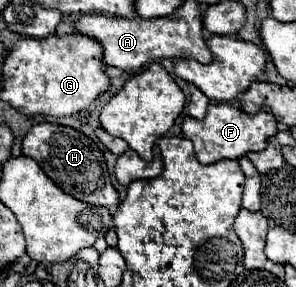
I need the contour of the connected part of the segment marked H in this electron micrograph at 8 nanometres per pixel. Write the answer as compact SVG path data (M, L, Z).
M39 123L31 127L31 131L23 137L21 149L23 149L23 155L35 159L39 167L45 171L45 175L67 195L79 201L91 203L91 205L103 205L111 213L119 207L119 195L115 187L111 185L111 177L107 171L107 163L103 159L103 151L83 133L71 127Z

